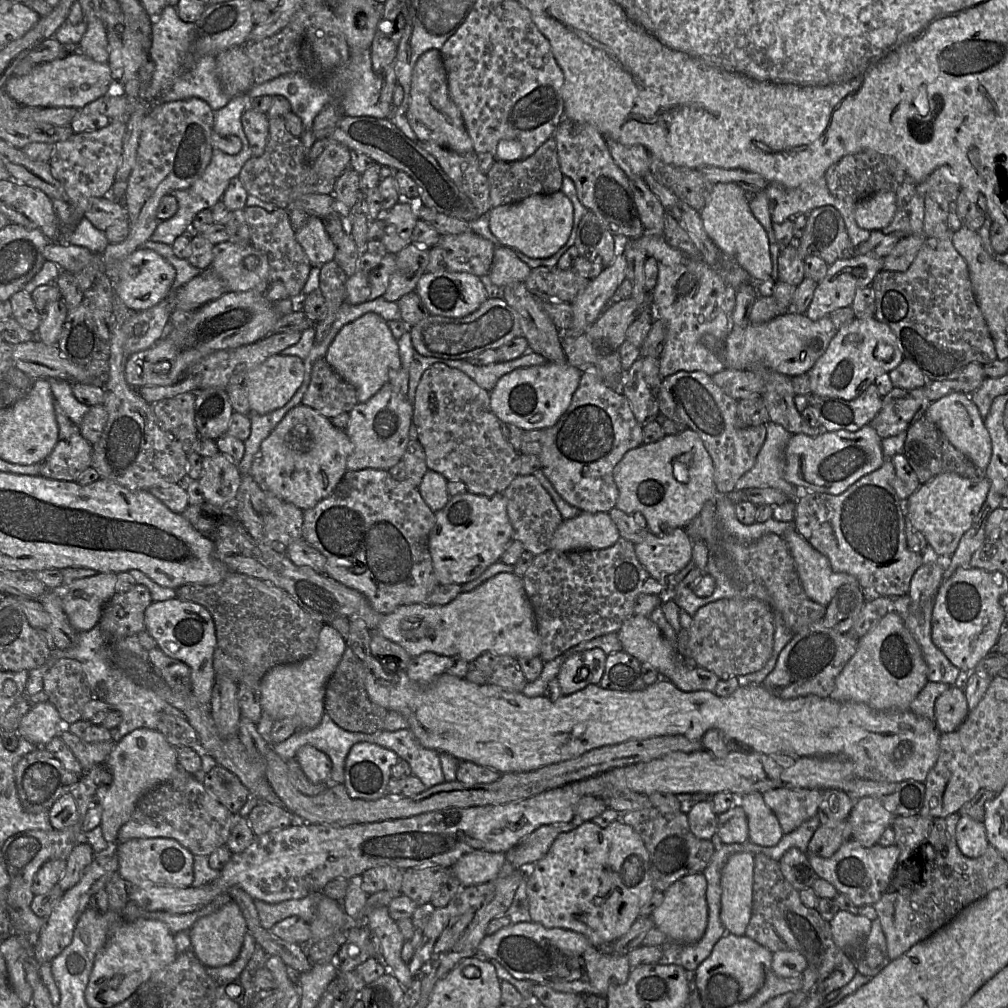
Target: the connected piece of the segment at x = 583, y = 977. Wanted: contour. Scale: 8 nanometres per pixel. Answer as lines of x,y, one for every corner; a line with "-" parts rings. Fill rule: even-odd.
533,921
510,924
492,935
485,935
478,946
477,956
495,959
516,979
529,980
563,993
604,996
611,986
626,983
631,967
627,955
604,954
580,933
562,929
546,928

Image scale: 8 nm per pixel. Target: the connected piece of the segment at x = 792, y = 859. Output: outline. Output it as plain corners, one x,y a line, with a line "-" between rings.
790,848
779,861
785,879
798,891
812,887
818,877
808,856
798,848

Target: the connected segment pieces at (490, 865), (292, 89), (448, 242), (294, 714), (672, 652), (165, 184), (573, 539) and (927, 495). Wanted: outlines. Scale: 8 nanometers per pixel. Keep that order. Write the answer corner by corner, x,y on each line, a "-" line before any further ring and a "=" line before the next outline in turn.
472,851
461,856
450,867
463,887
495,880
506,861
503,852
=
285,74
262,84
253,84
245,94
248,99
258,96
281,95
286,98
294,113
302,122
301,143
306,151
316,138
312,127
315,117
332,102
332,95
321,83
312,82
301,74
=
474,231
441,235
438,246
444,251
447,270
479,277
489,274
496,246
=
325,624
318,637
315,652
308,658
293,664
278,665
266,672
260,681
262,711
272,720
298,718
301,729
315,728
321,721
324,697
328,680
335,672
347,648
340,633
330,624
=
633,614
628,618
617,635
621,641
623,650
636,657
642,665
649,664
656,669
660,678
664,678
672,682
680,690
684,692
710,691
714,689
720,678
713,672
697,667
688,669
683,663
684,657
674,649
669,641
664,637
659,627
651,620
650,617
=
198,98
159,102
151,105
143,120
135,163
127,179
127,188
123,198
123,205
128,213
130,230
124,241
115,244
108,243
101,254
105,266
109,267
124,259
149,240
158,223
156,211
163,196
169,195
172,190
182,190
190,187
202,175
212,157
211,133
213,124
214,111
206,102
=
581,511
577,516
562,521
552,537
550,549
603,549
613,546
619,538
619,531
609,512
=
956,473
938,474
909,496
907,515
915,529
925,537
940,559
953,555
963,534
971,527
989,491
989,480
984,476
965,478

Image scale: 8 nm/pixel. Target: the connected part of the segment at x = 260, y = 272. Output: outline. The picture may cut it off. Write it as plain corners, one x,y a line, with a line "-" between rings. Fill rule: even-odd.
231,241
221,242
213,248
213,260
211,268
225,282
228,291
232,292
254,292
265,294
268,287
268,261
265,254
254,248
251,243
236,244
-
253,255
258,258
258,266
249,271
243,265
245,257

